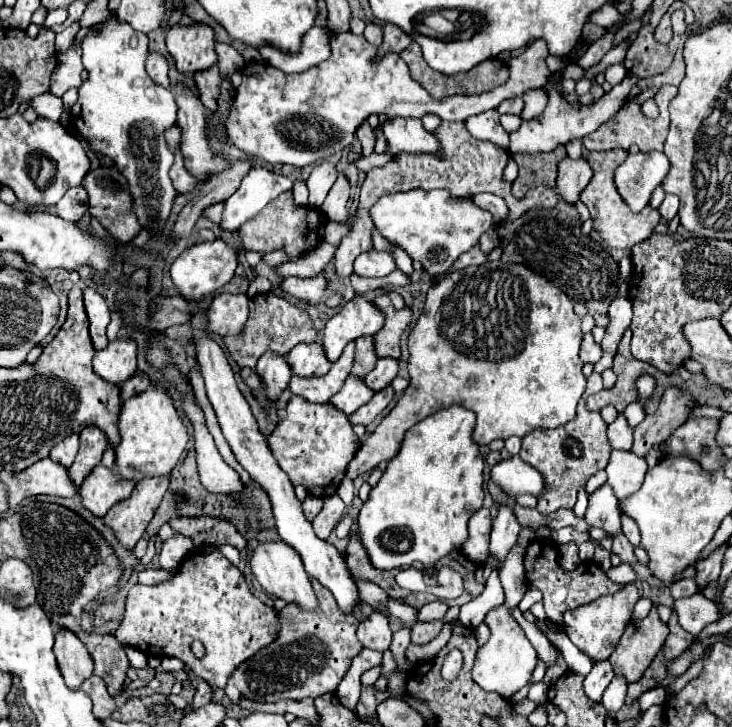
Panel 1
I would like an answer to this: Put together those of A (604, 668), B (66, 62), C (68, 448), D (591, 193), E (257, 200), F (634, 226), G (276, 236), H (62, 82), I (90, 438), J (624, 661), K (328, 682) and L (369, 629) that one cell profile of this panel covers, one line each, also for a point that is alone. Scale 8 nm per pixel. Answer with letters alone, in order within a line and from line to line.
A
B H
C
D F
E
G
I
J
K
L

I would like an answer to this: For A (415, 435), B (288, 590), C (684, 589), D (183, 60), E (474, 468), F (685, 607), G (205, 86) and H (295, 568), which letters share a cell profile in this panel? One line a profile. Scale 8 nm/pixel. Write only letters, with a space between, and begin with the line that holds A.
A E
B H
C
D
F
G

